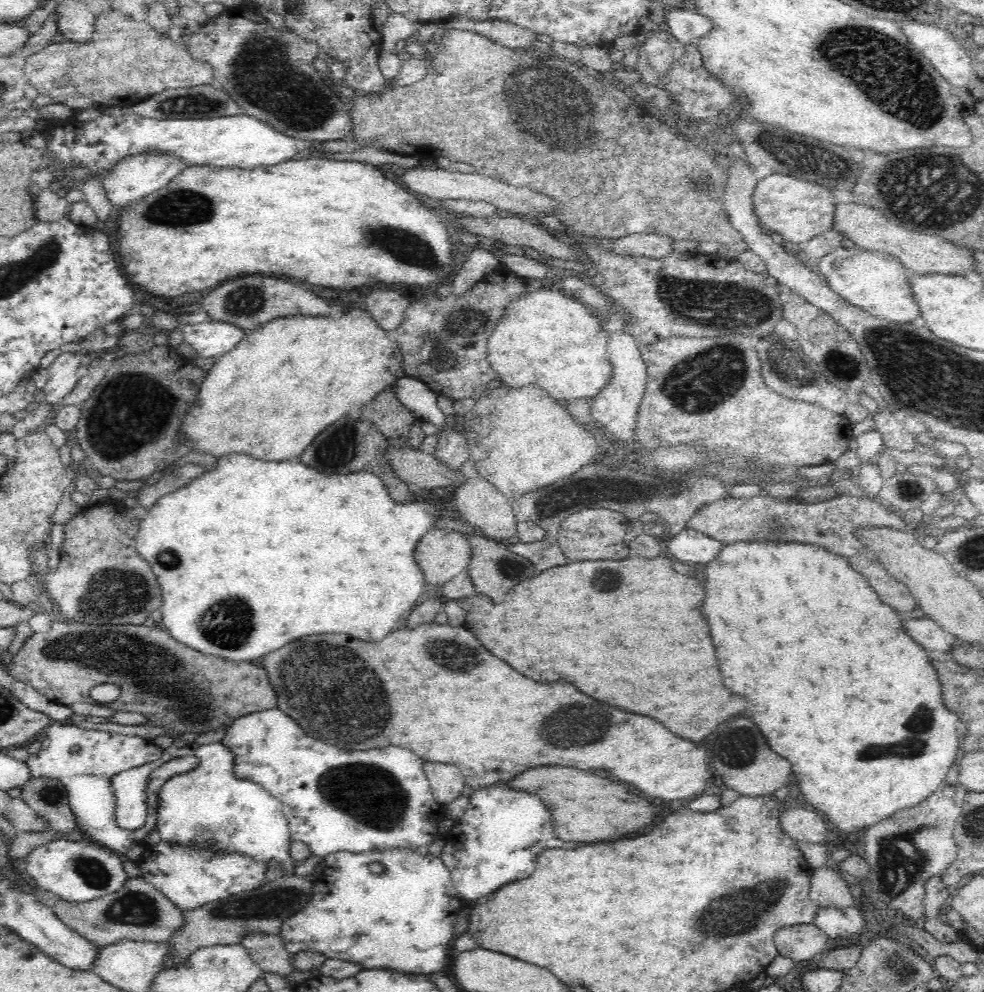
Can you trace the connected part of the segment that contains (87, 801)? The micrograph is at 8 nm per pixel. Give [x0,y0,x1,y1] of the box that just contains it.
[25,722,163,856]

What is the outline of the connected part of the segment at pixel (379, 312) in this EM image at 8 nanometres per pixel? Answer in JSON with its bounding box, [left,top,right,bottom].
[366,288,409,333]

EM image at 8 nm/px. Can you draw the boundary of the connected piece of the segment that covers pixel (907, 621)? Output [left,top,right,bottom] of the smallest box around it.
[904,616,959,652]

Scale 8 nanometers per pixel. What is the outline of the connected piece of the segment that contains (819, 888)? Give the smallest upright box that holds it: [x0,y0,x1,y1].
[809,867,855,908]

